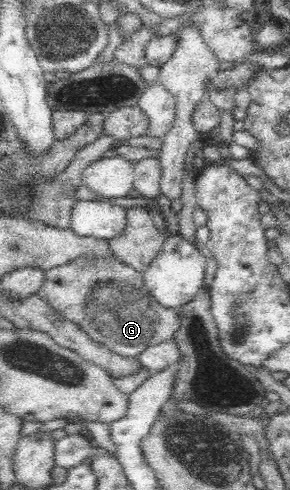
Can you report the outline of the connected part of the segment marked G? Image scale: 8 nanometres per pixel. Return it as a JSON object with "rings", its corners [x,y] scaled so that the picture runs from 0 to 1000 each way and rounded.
{"rings":[[[269,527],[248,537],[166,551],[155,555],[152,573],[124,604],[166,616],[166,622],[207,641],[207,647],[262,661],[310,692],[434,731],[469,731],[514,708],[593,696],[621,667],[614,633],[572,629],[545,618],[545,612],[500,584],[493,555],[469,553],[469,547],[407,529],[366,535],[366,531]]]}

